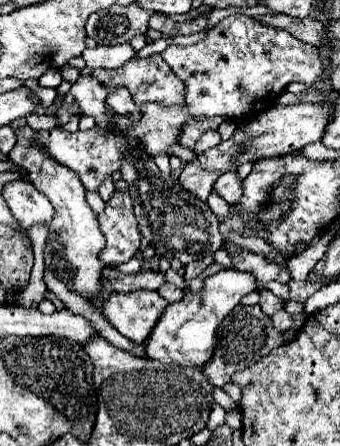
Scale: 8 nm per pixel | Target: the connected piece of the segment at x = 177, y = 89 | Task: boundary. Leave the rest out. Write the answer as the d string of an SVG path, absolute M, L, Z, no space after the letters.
M151 55L147 59L131 59L129 63L125 63L119 69L113 71L105 71L105 69L95 69L91 73L93 77L101 79L101 83L105 85L107 91L111 91L113 87L127 87L133 95L135 103L143 103L143 101L159 101L165 105L173 105L173 103L183 103L183 83L181 79L169 69L169 65L165 65L165 61L161 59L161 55Z

